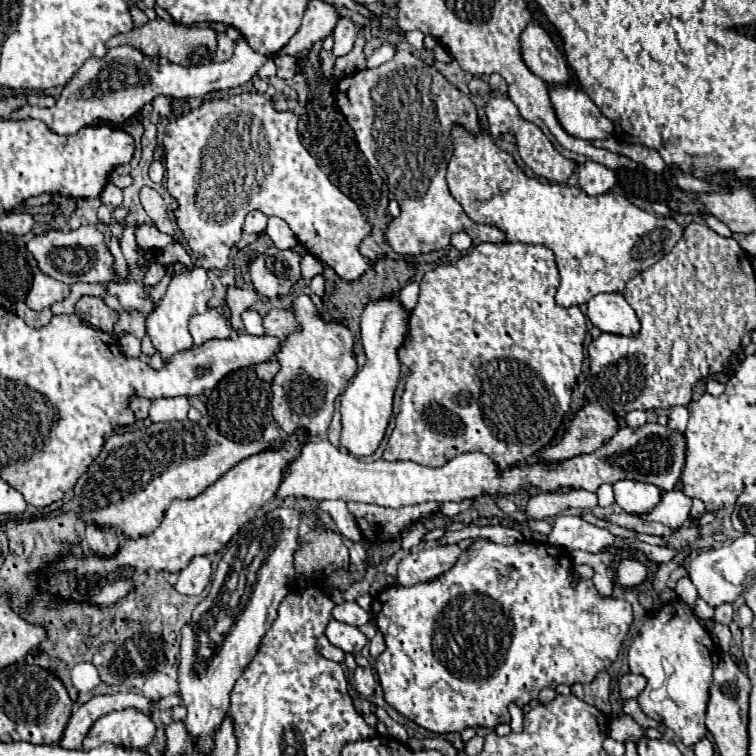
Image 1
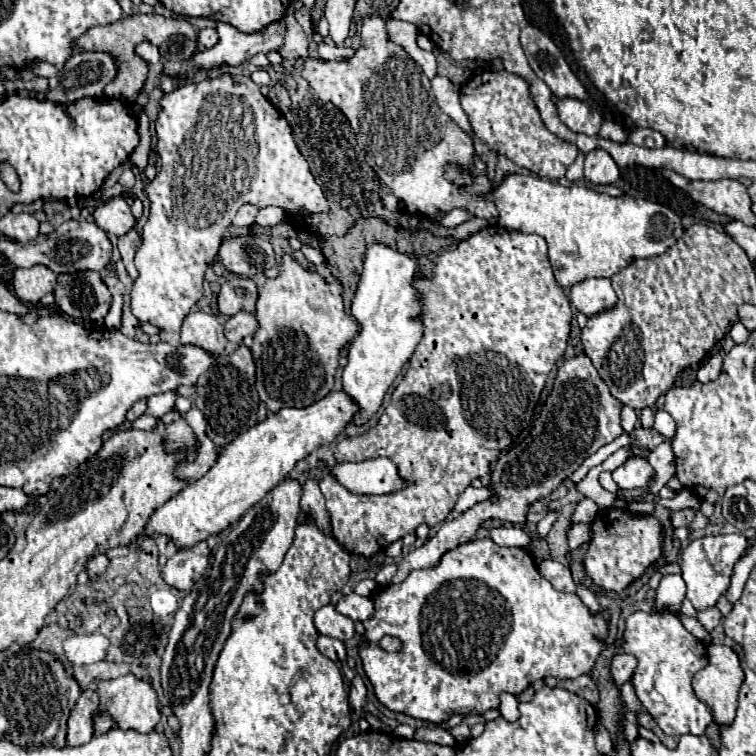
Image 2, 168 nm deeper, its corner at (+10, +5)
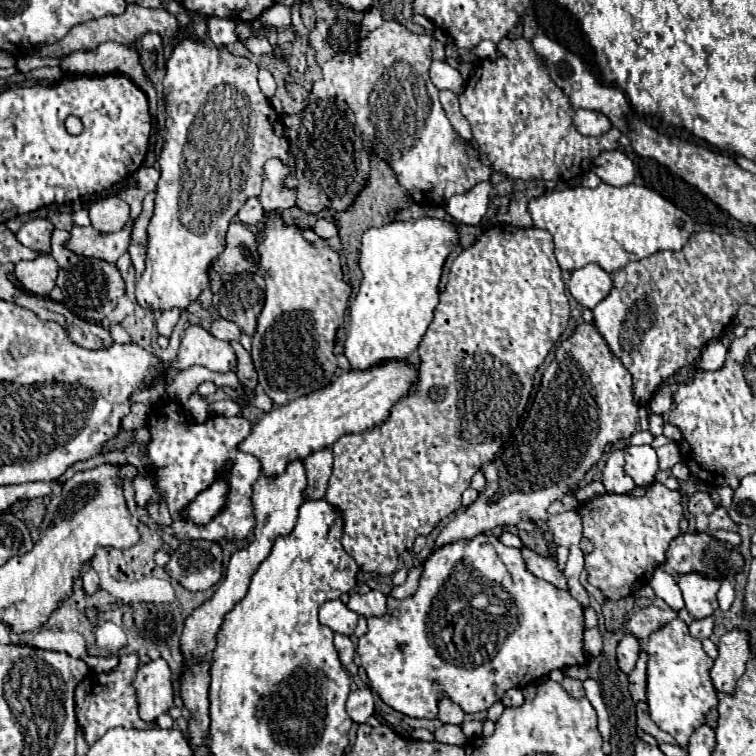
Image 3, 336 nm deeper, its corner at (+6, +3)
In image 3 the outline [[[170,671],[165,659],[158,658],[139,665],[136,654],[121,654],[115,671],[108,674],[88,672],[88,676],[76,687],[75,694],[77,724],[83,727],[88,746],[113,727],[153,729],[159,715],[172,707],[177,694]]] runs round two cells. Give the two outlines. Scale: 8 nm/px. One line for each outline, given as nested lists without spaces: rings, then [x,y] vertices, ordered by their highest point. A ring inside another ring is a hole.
[[[136,654],[119,655],[119,664],[115,671],[106,673],[88,672],[88,676],[81,680],[76,687],[76,717],[77,724],[84,729],[84,739],[88,746],[101,739],[113,727],[125,729],[153,729],[155,722],[148,723],[140,719],[135,689],[133,686],[139,668],[139,658]]]
[[[155,659],[139,665],[133,686],[135,689],[140,719],[152,723],[173,705],[176,695],[171,682],[171,669],[165,659]]]

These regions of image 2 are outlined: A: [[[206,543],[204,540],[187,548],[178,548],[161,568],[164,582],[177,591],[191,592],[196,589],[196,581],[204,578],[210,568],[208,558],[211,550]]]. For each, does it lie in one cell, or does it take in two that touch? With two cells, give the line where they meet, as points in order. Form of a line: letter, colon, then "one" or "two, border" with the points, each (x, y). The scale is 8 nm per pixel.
A: one

